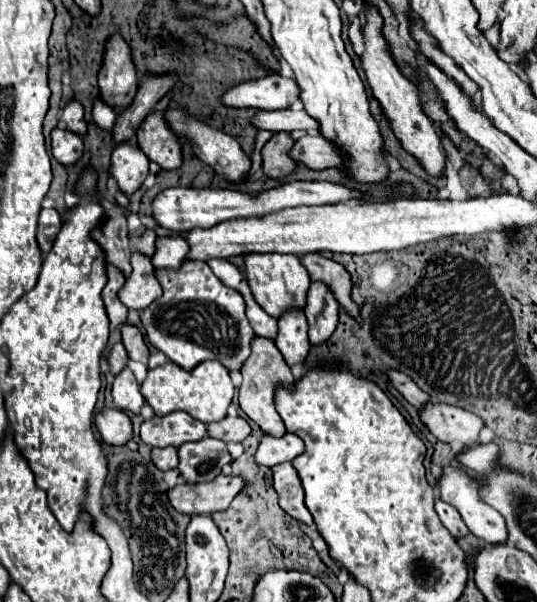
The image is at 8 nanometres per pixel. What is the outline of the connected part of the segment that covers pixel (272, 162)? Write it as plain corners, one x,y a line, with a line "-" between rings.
275,133
265,143
265,147
261,149
261,157
263,157
263,173
267,177
283,179
299,167
297,161
293,161
293,157
289,155
293,143
295,141
287,133

